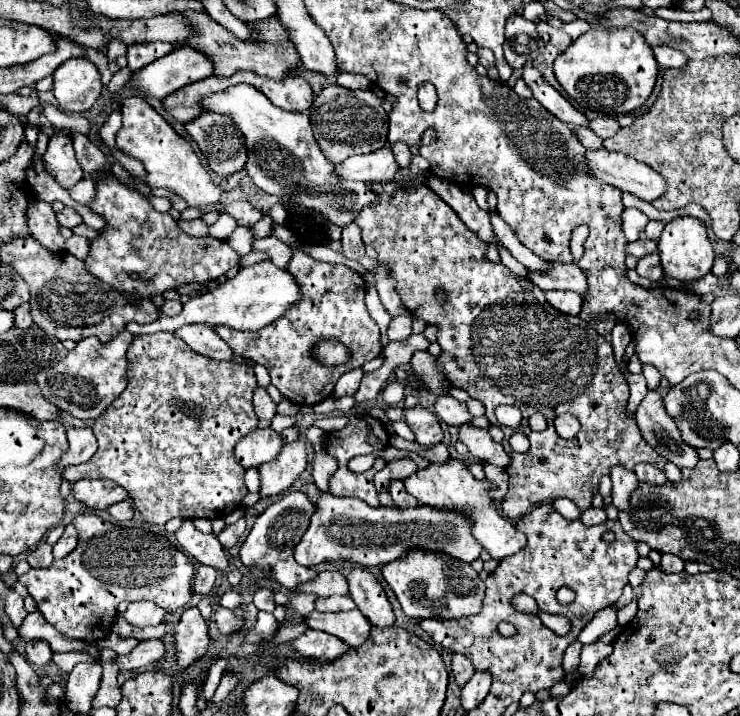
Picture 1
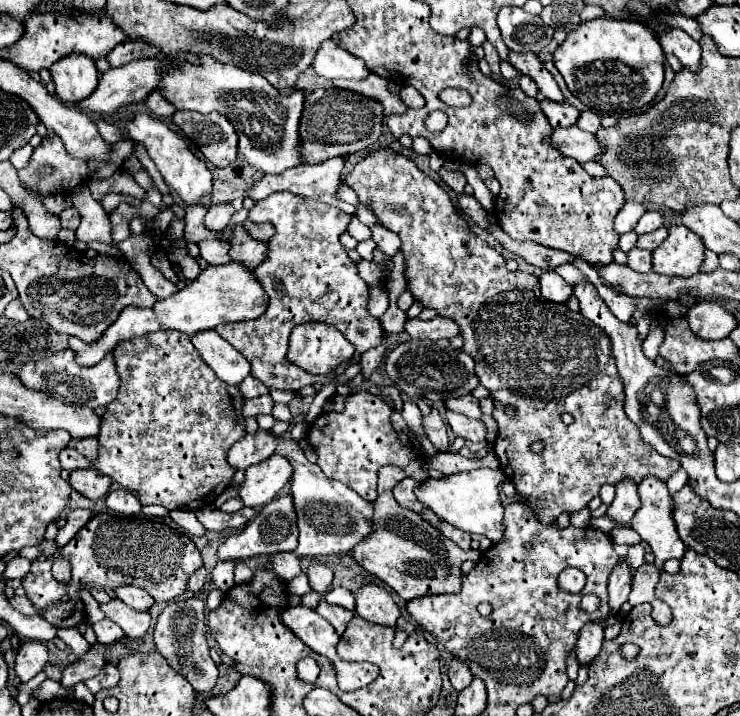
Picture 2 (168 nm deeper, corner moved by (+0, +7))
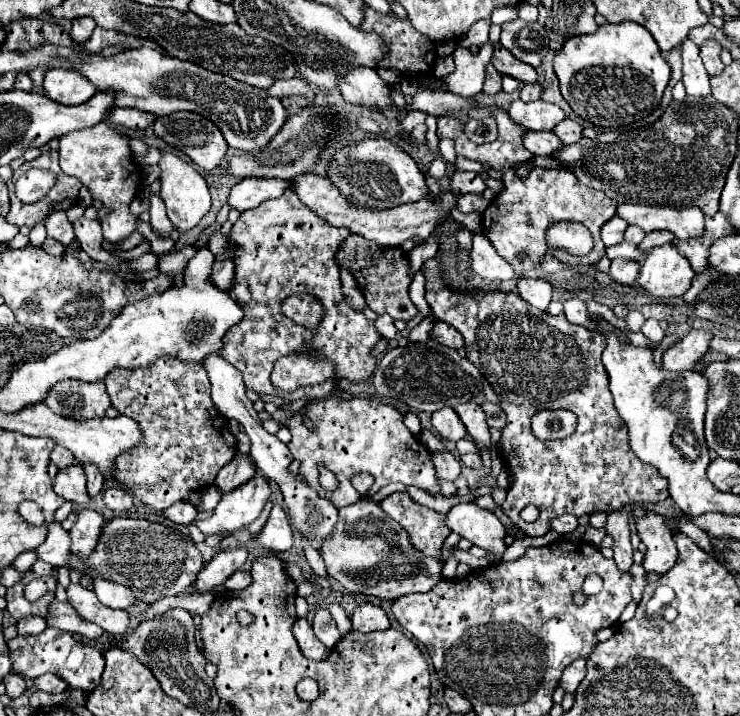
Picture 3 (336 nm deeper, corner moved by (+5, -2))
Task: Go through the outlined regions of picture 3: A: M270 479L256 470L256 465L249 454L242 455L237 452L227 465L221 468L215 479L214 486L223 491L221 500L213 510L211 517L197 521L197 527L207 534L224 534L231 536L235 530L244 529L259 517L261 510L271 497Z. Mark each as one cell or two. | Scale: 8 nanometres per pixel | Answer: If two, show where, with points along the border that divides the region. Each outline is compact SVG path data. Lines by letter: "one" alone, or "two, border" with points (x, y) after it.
A: two, border (258, 473), (241, 485), (224, 494)

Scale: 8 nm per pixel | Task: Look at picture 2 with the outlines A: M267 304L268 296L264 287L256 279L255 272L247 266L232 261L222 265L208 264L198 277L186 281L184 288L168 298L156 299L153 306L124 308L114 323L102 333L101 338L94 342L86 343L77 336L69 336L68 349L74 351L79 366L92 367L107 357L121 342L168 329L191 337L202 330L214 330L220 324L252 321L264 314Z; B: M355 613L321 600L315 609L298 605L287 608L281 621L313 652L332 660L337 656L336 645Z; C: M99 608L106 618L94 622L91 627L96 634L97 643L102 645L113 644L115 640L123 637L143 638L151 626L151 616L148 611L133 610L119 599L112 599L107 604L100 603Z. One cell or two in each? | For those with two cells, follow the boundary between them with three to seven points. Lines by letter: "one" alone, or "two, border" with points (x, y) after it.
A: one
B: two, border (315, 609), (328, 622), (339, 635)
C: two, border (106, 618), (111, 619), (123, 631), (125, 636)

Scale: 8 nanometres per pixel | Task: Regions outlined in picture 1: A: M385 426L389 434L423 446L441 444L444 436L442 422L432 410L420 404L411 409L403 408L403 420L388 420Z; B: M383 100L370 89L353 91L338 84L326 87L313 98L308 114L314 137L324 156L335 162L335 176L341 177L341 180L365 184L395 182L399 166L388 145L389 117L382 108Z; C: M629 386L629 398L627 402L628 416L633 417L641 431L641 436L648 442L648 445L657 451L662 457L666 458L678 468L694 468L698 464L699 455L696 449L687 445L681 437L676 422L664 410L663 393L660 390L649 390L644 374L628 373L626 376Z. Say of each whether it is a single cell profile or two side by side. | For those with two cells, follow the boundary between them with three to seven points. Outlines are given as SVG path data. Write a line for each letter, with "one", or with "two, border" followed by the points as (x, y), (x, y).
A: two, border (403, 419), (410, 430), (415, 440)
B: two, border (387, 145), (364, 154), (353, 154), (336, 164)
C: two, border (649, 390), (635, 409), (633, 418)

